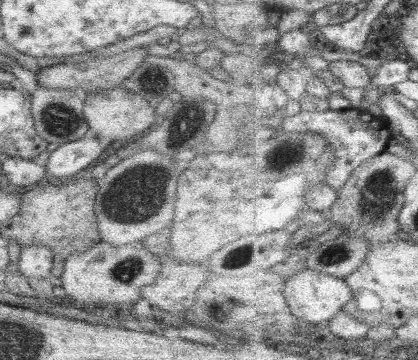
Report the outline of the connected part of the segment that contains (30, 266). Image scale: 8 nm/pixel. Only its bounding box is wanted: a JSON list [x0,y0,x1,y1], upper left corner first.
[17,246,53,278]

